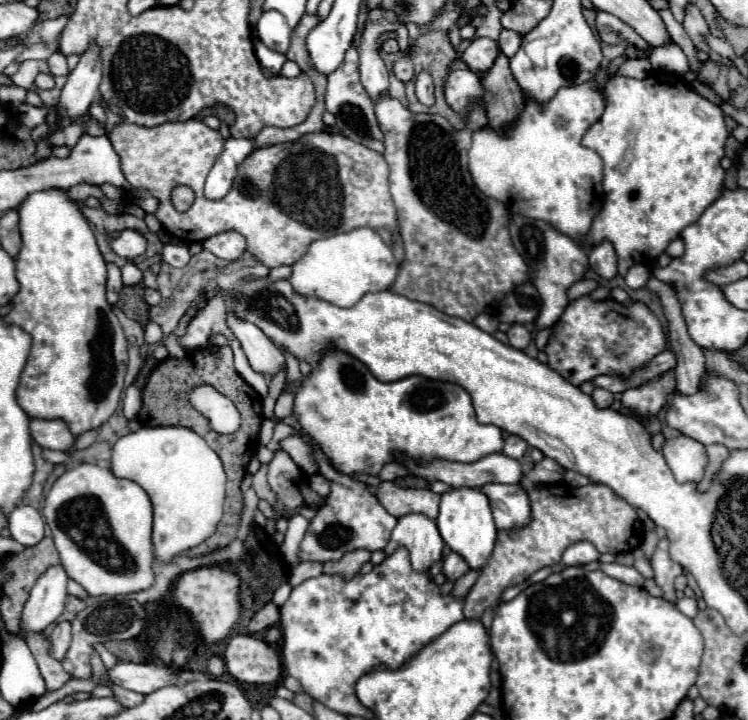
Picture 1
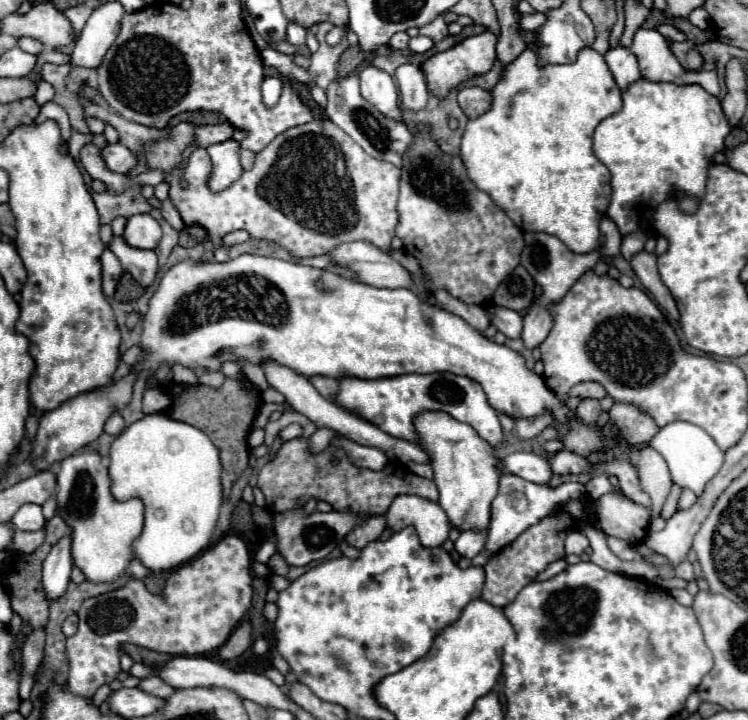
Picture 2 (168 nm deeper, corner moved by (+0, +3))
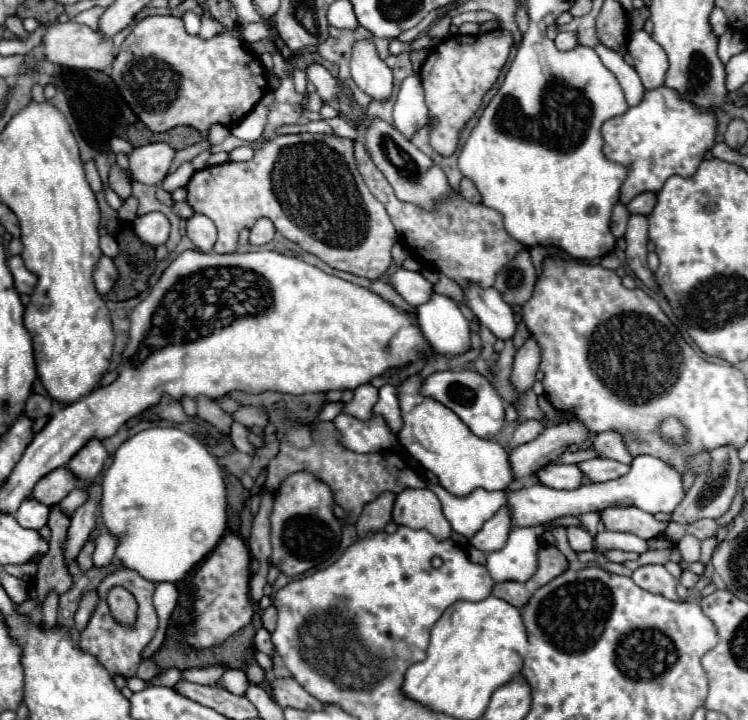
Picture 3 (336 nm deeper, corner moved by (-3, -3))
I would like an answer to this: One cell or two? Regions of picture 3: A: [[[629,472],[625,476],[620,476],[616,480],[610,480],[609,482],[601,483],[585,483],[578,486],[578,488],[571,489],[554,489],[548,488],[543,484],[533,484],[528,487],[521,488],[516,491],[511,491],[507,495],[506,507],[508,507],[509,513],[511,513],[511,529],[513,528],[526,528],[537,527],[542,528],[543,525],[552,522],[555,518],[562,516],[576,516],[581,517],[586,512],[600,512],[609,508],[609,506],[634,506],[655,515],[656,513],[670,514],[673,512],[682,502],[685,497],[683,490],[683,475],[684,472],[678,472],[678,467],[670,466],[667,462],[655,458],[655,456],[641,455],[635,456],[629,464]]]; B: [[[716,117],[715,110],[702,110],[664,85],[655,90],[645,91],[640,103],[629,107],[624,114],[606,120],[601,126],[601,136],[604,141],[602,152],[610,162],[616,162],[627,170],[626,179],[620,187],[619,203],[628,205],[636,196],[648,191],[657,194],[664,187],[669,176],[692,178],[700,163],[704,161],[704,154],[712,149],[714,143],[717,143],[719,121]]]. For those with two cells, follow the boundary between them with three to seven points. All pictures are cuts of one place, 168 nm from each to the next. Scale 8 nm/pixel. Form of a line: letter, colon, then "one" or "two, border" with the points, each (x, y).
A: one
B: one

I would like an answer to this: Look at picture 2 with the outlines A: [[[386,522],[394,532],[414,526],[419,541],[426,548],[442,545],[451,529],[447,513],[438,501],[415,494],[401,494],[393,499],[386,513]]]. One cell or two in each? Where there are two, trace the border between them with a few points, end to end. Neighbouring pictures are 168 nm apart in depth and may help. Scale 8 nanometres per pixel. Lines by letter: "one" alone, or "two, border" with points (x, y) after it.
A: one

